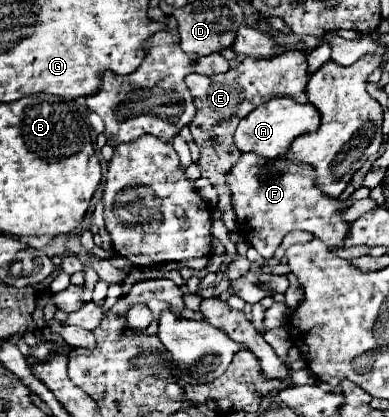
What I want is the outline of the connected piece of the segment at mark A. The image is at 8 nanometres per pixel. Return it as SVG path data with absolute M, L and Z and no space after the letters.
M276 97L276 99L262 103L248 117L244 117L240 121L240 125L234 133L234 145L238 147L240 153L256 153L264 159L278 159L288 151L290 143L298 135L312 133L318 129L318 125L320 125L320 113L314 105L310 105L310 103L298 105L292 99Z

